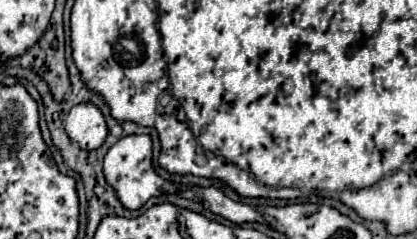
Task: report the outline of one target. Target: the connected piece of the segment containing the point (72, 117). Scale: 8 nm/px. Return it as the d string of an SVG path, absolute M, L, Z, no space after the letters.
M80 103L70 109L64 121L68 137L84 151L98 149L108 135L108 127L100 109L92 103Z

